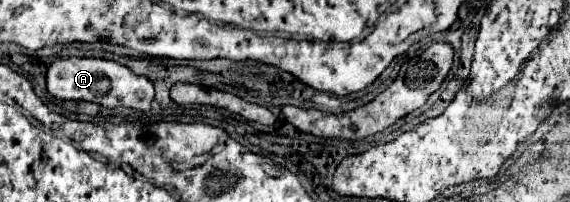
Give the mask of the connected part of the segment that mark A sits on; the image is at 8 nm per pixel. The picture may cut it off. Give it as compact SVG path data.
M59 57L47 69L47 89L53 97L59 99L93 101L103 107L131 107L137 111L147 111L153 101L153 83L145 75L137 75L129 67L109 59Z

